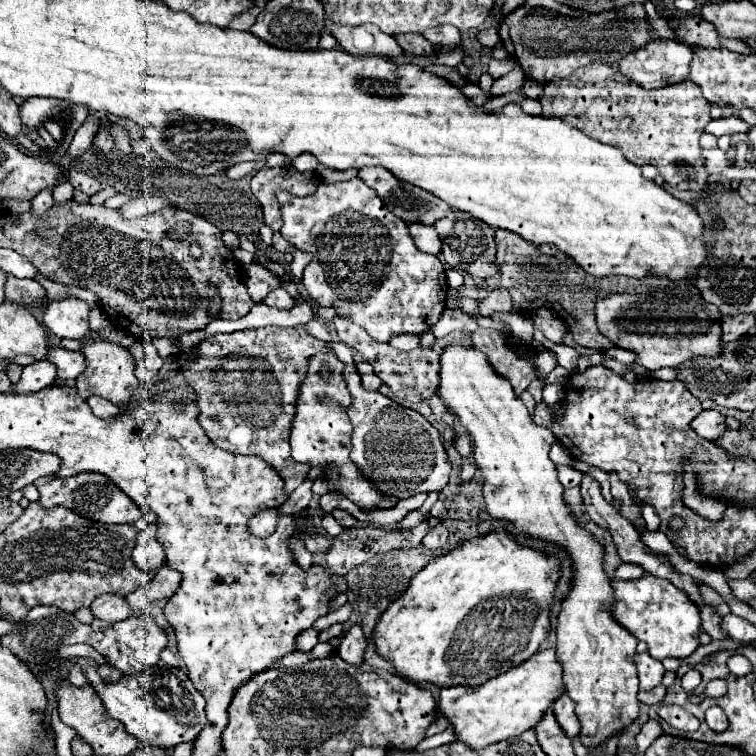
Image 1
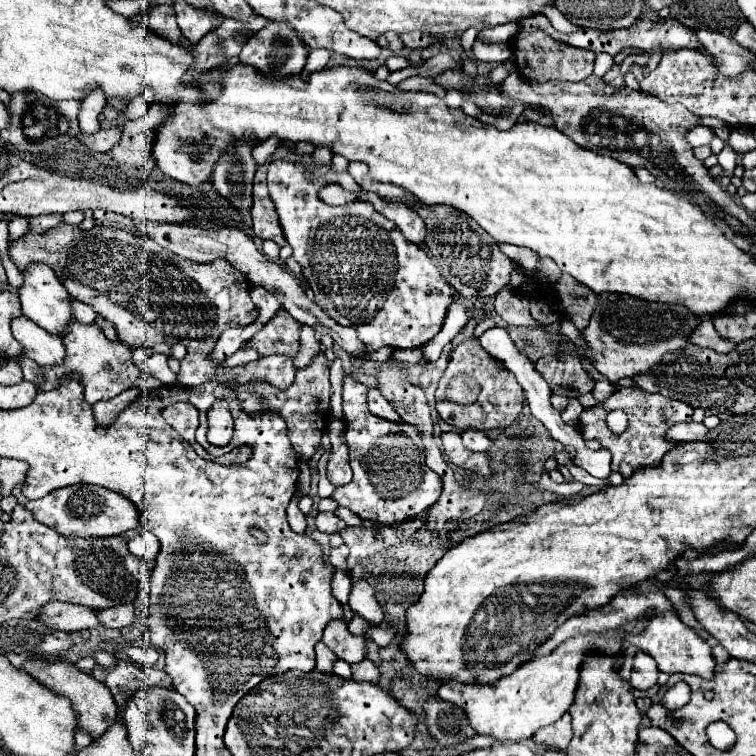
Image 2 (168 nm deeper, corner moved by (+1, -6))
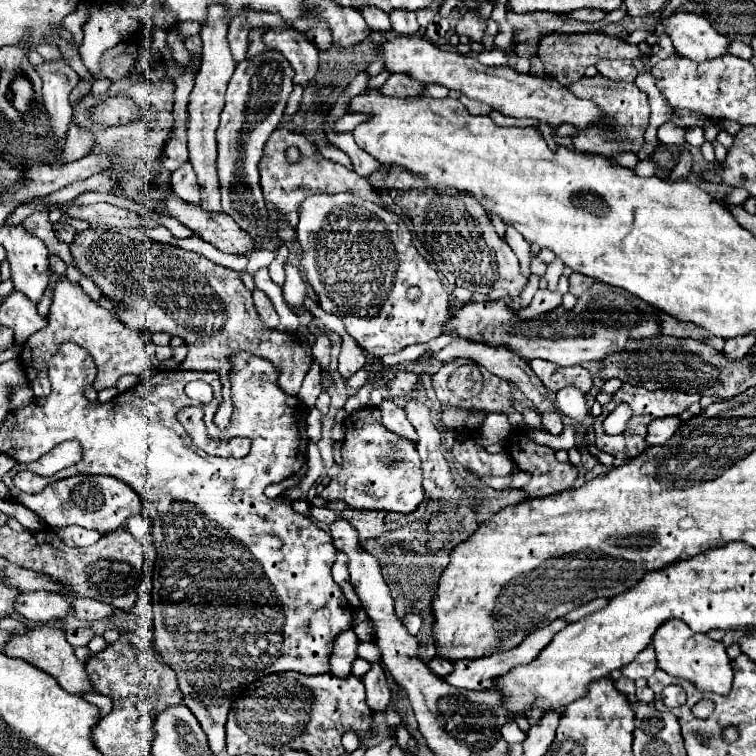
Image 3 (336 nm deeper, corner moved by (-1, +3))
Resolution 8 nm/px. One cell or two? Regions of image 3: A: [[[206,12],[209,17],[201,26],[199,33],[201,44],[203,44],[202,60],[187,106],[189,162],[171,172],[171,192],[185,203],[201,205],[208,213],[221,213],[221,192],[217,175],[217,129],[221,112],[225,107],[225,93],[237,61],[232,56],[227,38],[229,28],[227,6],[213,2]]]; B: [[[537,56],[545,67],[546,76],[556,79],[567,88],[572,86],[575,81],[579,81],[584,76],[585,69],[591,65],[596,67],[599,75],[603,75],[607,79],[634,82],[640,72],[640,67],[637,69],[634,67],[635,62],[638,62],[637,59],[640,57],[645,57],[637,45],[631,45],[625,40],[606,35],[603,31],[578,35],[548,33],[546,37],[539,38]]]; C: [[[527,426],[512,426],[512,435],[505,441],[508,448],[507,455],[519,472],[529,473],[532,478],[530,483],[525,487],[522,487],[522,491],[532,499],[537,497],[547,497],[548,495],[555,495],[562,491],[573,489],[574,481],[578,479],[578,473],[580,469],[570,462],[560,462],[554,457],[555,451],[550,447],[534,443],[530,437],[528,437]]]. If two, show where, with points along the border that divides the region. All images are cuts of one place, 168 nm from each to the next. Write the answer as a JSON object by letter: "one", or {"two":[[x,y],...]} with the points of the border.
{"A":{"two":[[189,161],[199,185],[200,204]]},"B":{"two":[[635,61],[632,59],[603,59],[595,66]]},"C":"one"}

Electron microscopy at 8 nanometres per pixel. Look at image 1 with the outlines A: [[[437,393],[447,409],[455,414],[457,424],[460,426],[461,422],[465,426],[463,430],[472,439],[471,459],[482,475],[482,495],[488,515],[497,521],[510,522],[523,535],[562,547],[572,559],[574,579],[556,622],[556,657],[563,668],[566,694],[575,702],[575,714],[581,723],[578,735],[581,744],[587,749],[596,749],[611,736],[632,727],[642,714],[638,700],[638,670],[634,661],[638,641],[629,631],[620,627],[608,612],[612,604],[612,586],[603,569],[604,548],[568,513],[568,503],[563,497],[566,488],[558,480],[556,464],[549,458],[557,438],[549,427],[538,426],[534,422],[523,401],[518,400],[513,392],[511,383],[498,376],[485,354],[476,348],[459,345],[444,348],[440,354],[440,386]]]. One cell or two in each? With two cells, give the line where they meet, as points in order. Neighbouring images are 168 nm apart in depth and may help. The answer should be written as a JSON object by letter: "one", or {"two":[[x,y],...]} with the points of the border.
{"A":"one"}

